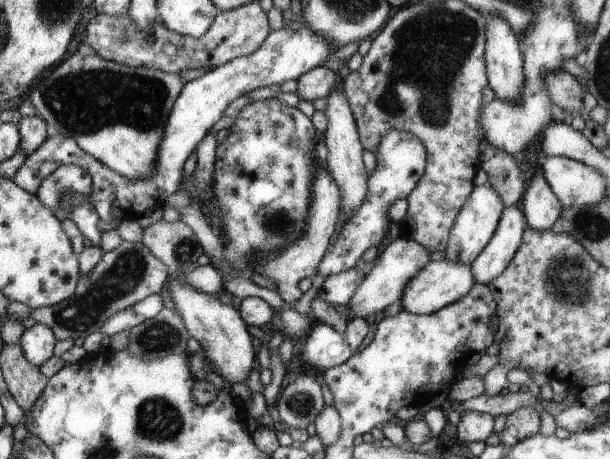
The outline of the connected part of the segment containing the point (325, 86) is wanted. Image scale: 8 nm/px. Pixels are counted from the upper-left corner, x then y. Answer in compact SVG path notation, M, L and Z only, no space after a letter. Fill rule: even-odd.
M318 65L300 75L297 80L297 94L300 100L311 100L326 97L336 88L336 74L332 69Z

